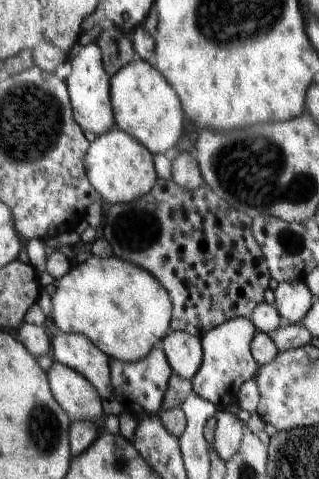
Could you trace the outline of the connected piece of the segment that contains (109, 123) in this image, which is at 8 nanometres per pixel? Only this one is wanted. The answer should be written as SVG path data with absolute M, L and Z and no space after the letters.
M96 42L78 47L78 53L72 60L72 72L65 82L68 86L68 93L74 120L84 130L84 133L93 132L96 136L109 132L114 126L114 108L110 100L110 80L104 64L102 64L102 52Z

